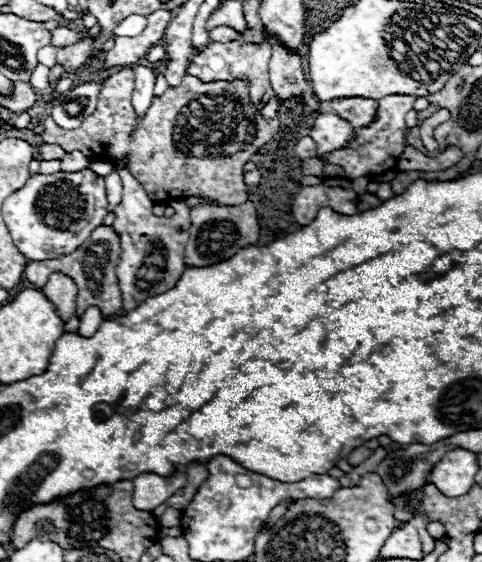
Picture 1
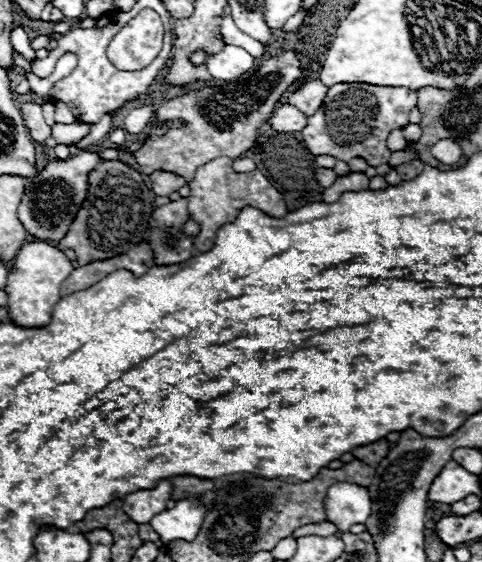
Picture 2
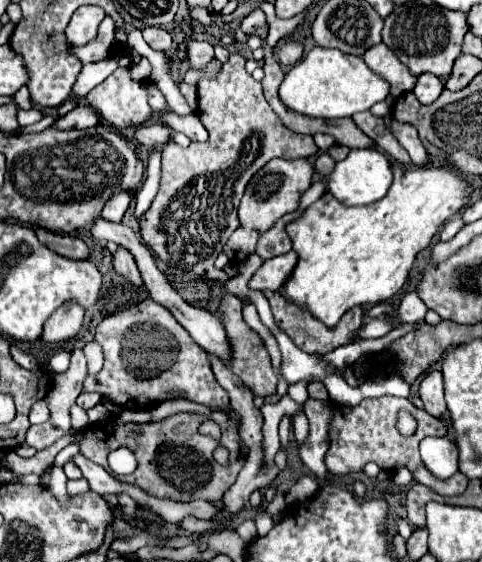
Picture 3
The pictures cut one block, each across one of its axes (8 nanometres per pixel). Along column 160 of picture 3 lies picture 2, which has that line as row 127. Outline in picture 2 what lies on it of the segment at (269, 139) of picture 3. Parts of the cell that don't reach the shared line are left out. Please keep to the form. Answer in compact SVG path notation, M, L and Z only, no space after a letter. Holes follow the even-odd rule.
M280 52L264 56L256 70L240 80L238 84L226 86L204 86L188 94L176 96L164 102L154 116L154 124L166 120L180 120L180 128L170 128L164 136L150 136L144 146L134 154L138 170L142 174L152 174L156 170L176 172L184 176L186 182L192 180L198 166L214 160L218 156L238 158L250 150L258 138L258 128L268 122L280 96L286 88L300 78L300 62L294 52Z

